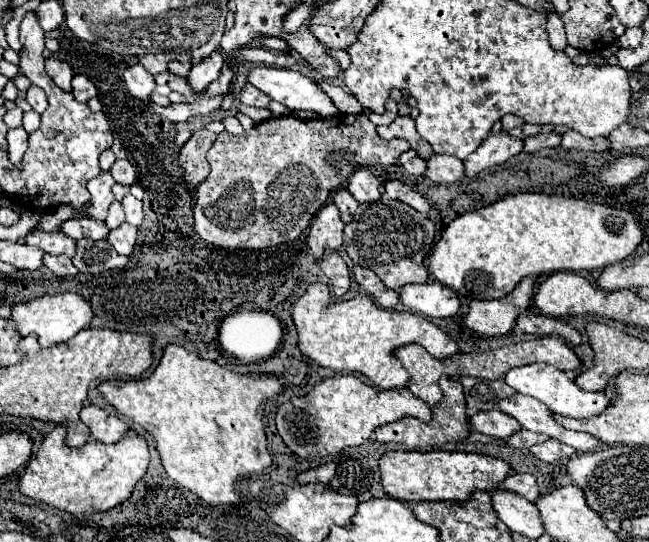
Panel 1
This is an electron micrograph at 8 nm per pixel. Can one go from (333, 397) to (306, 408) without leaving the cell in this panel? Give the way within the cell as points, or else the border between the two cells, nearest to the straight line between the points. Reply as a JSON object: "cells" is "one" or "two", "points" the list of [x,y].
{"cells":"one","points":[[324,404]]}

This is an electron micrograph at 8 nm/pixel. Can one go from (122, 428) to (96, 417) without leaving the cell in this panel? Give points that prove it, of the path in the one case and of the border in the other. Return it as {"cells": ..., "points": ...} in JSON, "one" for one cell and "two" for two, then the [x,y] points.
{"cells":"one","points":[[102,435],[94,420]]}

